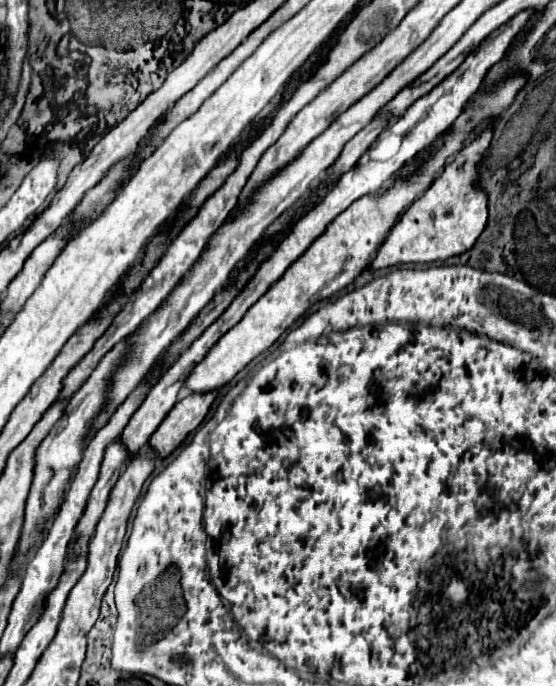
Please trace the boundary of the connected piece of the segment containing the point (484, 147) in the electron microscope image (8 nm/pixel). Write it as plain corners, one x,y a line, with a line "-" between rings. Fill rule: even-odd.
494,121
490,129
482,129
478,137
474,137
474,141
462,147
456,153
454,161
448,163
442,175
428,187
428,191
404,211
398,225
394,225
394,229
378,249
378,255
374,257
370,267
380,269
396,263
444,261
468,251
476,243
476,239
484,231
488,217
488,197
486,191
478,187
478,163
490,147
496,125
498,121

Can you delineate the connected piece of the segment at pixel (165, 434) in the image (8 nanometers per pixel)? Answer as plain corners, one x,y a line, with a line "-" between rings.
218,391
194,393
174,405
148,441
150,449
154,449
154,459
168,457
186,439
186,435
202,423
216,395

